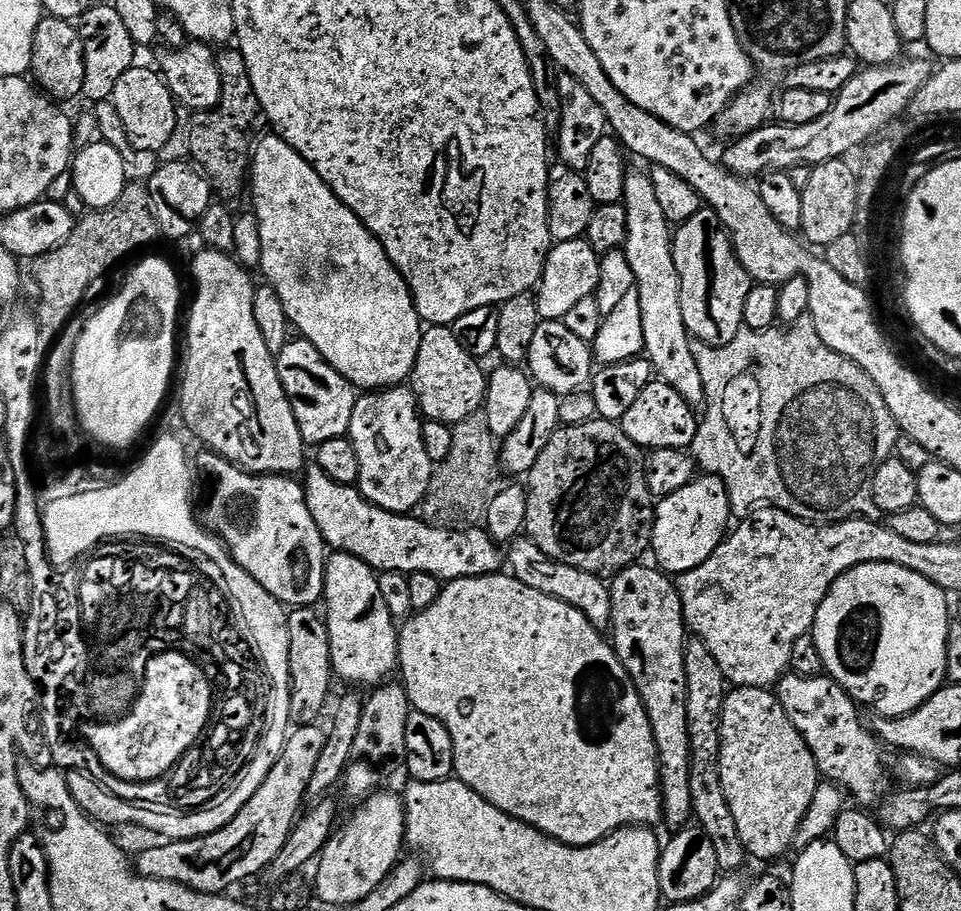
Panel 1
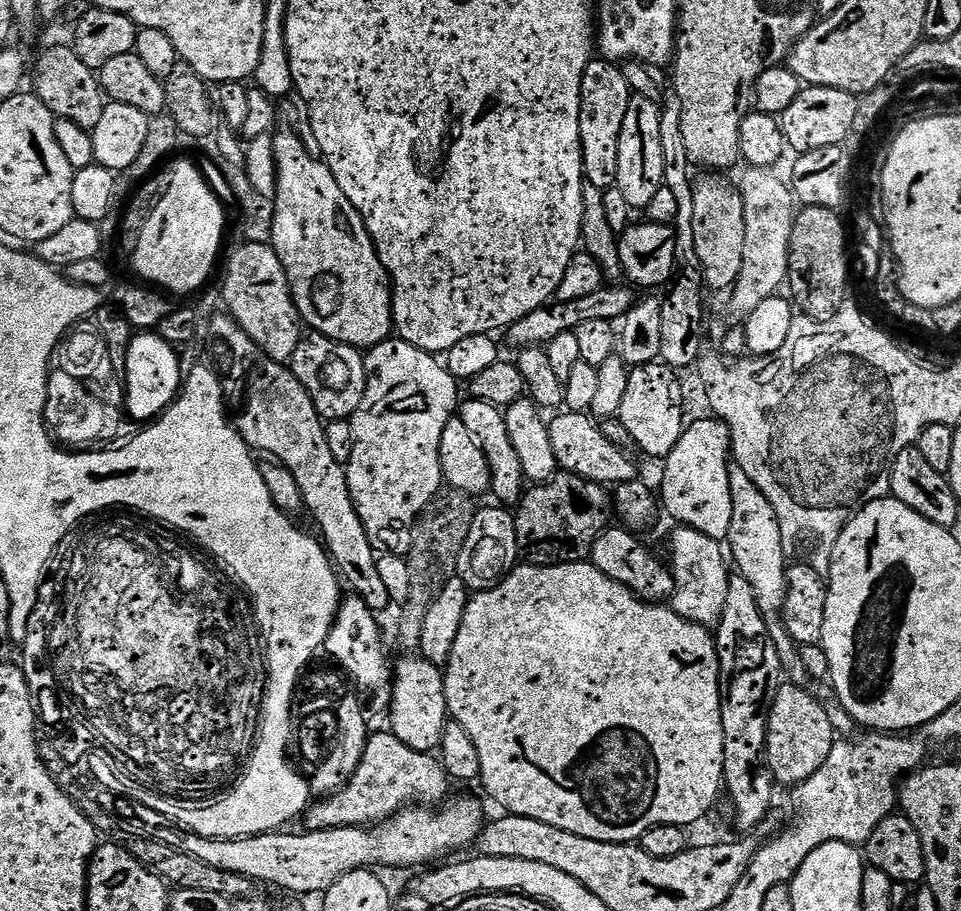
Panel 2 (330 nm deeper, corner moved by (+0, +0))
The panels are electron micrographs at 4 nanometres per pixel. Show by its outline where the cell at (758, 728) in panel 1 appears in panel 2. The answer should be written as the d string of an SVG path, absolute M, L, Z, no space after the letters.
M791 682L781 683L768 715L768 768L777 785L795 786L810 778L810 774L830 758L832 745L838 739L828 717L828 708L820 705L808 690Z

